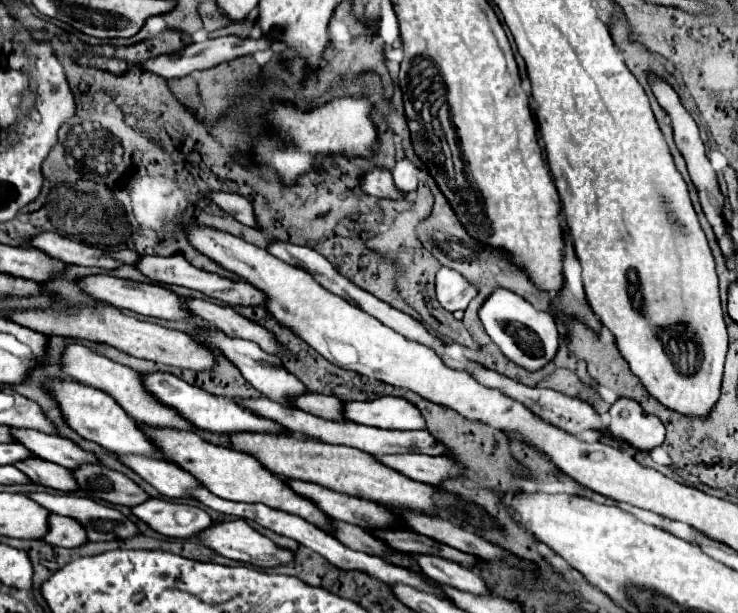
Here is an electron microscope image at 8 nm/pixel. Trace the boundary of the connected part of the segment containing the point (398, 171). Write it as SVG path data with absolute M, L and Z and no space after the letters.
M402 158L400 162L396 162L396 168L392 170L394 184L400 190L408 190L408 192L418 188L418 174L420 174L420 168L408 158Z

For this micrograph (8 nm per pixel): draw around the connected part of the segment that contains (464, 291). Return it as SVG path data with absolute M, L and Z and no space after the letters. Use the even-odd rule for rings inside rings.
M442 266L440 272L436 274L436 296L446 310L450 312L464 310L476 294L478 294L478 288L472 286L470 280L460 272L448 266Z

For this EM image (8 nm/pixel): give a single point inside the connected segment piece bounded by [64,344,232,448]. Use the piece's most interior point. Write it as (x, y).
(125, 384)

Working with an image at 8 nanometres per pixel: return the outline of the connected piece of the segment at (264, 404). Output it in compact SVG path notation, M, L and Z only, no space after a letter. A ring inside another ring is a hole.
M258 398L258 400L238 400L242 406L254 410L256 414L262 414L264 418L274 418L278 422L282 422L282 426L286 426L288 430L294 430L294 434L298 436L308 436L308 438L316 438L320 442L326 444L344 444L344 446L352 446L358 448L362 452L368 452L372 456L382 456L382 454L428 454L428 456L450 456L452 450L442 444L440 440L436 440L432 434L428 434L428 430L414 430L414 432L390 432L390 430L382 430L382 428L372 428L372 426L362 426L362 424L354 424L354 422L326 422L324 418L314 418L314 414L306 414L304 410L294 410L288 406L278 406L276 402L270 402L268 398Z

